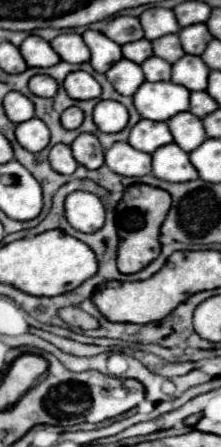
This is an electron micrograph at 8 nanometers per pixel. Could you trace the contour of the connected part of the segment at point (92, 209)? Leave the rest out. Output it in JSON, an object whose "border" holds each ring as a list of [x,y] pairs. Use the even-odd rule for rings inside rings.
{"border":[[[74,191],[66,197],[66,219],[74,229],[94,233],[104,225],[104,205],[94,193]]]}

